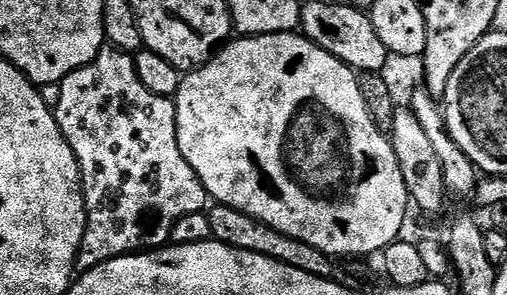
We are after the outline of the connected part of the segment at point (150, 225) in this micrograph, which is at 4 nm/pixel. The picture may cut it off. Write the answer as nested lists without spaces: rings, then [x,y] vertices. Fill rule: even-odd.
[[[112,47],[101,48],[91,63],[63,78],[57,91],[55,116],[71,151],[75,151],[85,196],[85,234],[77,256],[78,274],[116,257],[168,246],[173,225],[179,223],[183,215],[206,212],[211,201],[209,193],[199,175],[195,175],[191,163],[183,159],[183,151],[179,151],[176,104],[143,87],[130,54]]]

